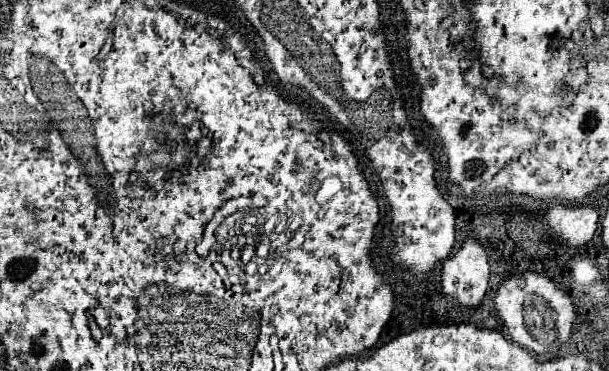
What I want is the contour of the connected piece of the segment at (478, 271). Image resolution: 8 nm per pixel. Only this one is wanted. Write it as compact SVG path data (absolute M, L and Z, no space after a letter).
M467 239L463 247L443 263L441 283L445 295L451 295L461 307L479 307L489 283L485 249L475 239Z

